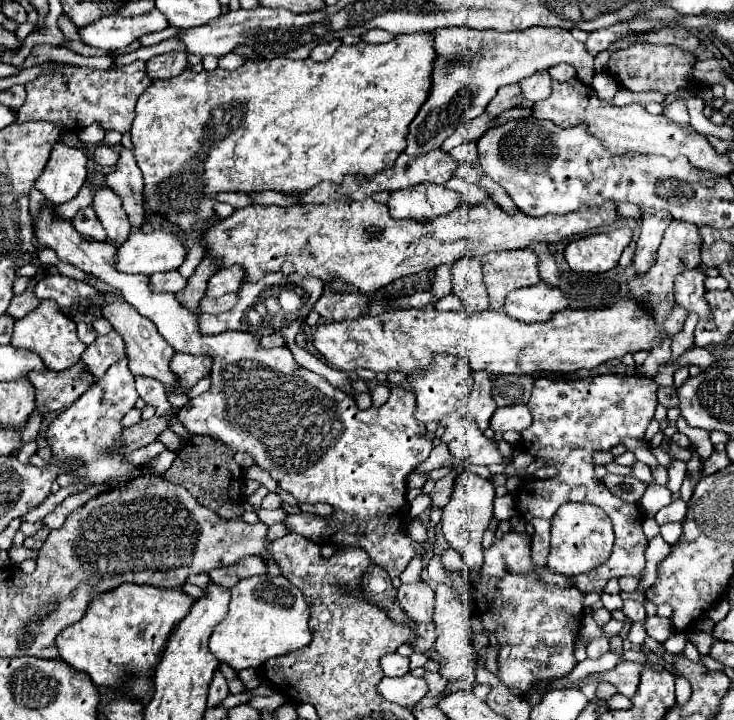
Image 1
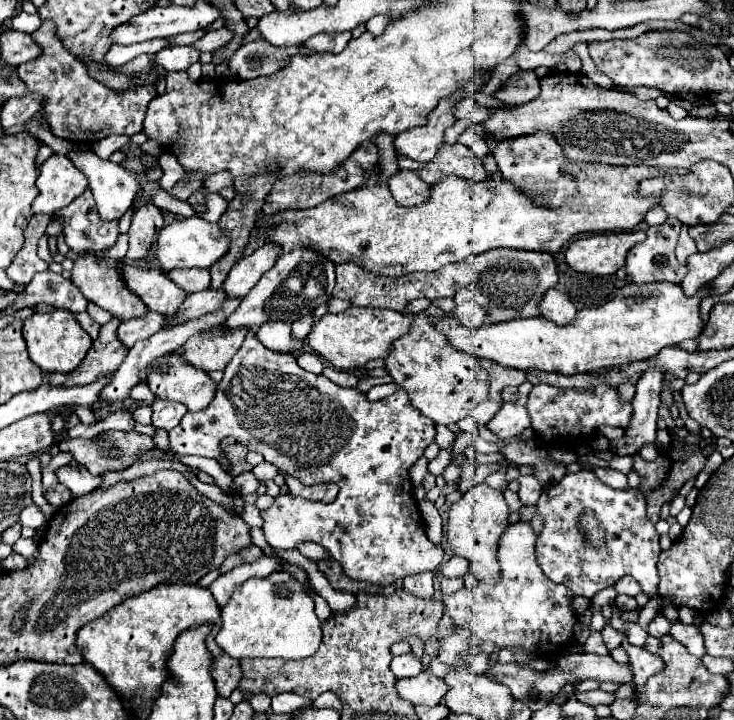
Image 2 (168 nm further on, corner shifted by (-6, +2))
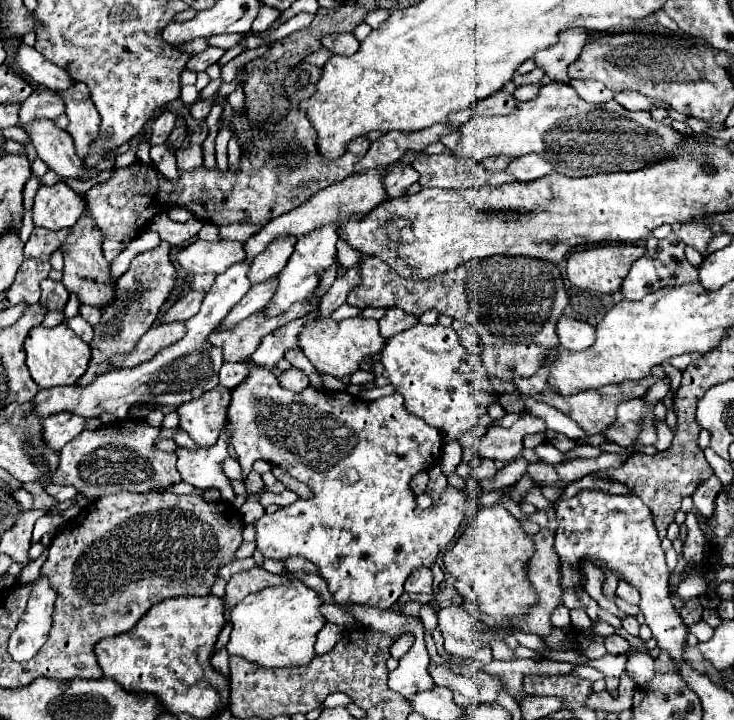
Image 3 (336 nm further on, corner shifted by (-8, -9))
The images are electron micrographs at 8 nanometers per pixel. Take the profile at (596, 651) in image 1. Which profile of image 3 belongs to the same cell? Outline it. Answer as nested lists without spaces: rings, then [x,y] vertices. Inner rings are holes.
[[[613,634],[613,636],[607,636],[605,638],[605,648],[609,654],[627,654],[631,650],[629,642],[625,638],[621,638],[619,634]]]

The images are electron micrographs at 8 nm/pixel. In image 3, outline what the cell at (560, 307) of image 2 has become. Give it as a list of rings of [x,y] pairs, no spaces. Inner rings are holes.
[[[561,316],[557,322],[557,336],[563,348],[567,350],[581,350],[593,344],[595,340],[595,326],[587,322],[579,322],[567,316]]]

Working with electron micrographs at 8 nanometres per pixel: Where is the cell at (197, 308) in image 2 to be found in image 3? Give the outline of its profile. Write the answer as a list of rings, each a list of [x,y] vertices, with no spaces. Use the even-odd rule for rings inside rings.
[[[173,322],[173,324],[163,324],[163,326],[153,326],[149,332],[145,332],[145,336],[141,336],[141,340],[137,342],[137,348],[133,352],[129,352],[129,356],[117,356],[117,360],[113,360],[115,368],[131,368],[137,366],[149,358],[153,358],[159,350],[167,348],[169,344],[175,344],[179,338],[185,336],[185,322]]]

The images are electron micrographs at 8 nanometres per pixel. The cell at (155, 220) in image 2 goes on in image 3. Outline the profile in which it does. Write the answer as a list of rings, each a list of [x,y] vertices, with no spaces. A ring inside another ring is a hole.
[[[163,240],[157,248],[137,254],[131,260],[129,270],[117,280],[117,300],[113,300],[113,304],[109,304],[101,310],[103,312],[101,324],[97,324],[95,338],[89,344],[93,356],[91,356],[85,376],[81,376],[81,380],[77,382],[79,386],[87,386],[97,376],[109,372],[109,368],[111,368],[109,358],[115,354],[129,354],[135,348],[137,340],[153,326],[161,304],[165,302],[165,298],[169,296],[169,292],[175,284],[175,268],[169,260],[169,250],[171,250],[169,242]]]

